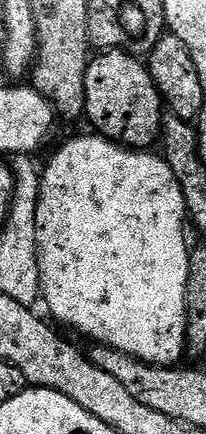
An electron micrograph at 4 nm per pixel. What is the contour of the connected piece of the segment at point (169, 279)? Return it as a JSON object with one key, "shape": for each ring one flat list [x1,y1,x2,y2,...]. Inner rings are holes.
{"shape":[[103,136,96,138,72,138,52,159,48,167,43,167,40,179,40,199,36,217,36,247,38,248,38,268,40,269,40,293,42,302,64,326,93,338,93,343,110,350,120,350,149,366,175,367,180,357,184,358,185,338,187,336,186,286,188,282,189,247,184,238,187,210,181,185,167,161,144,150,123,147]]}

